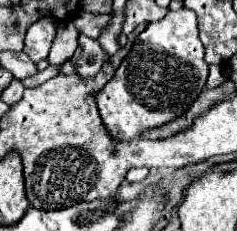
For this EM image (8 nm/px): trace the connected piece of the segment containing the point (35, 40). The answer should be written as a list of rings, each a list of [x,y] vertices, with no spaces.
[[[43,17],[27,29],[23,51],[31,57],[31,61],[41,61],[47,57],[53,39],[55,39],[55,19]]]

